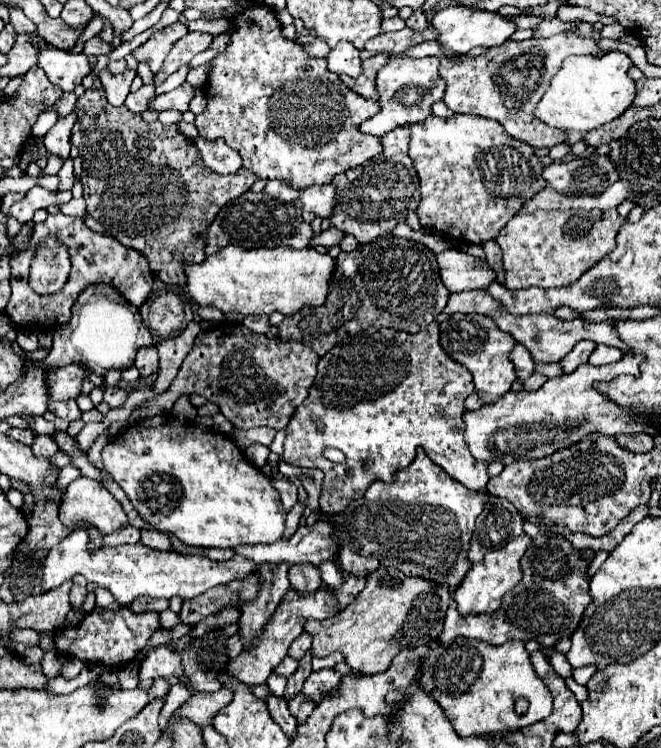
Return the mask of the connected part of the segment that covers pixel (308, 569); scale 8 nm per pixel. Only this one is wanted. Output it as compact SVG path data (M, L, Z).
M312 563L292 565L290 571L288 571L288 575L290 575L290 587L294 587L296 591L302 591L302 593L316 591L322 585L320 571Z

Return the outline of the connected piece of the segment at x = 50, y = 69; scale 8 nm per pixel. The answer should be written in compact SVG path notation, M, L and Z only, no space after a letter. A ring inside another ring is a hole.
M46 49L38 53L38 67L44 69L48 79L62 91L72 91L82 83L84 75L90 71L88 57L84 53L70 53L62 49Z

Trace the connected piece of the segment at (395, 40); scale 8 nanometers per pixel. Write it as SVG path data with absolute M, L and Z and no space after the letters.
M404 27L402 31L392 31L392 33L380 33L374 39L366 41L366 49L368 51L388 51L388 53L402 53L408 47L422 43L422 41L430 41L434 39L434 31L430 31L430 27L424 33L414 33L412 29Z

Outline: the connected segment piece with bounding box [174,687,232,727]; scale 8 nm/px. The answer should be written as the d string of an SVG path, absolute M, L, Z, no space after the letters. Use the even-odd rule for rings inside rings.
M224 687L216 693L198 693L196 691L190 697L190 701L186 705L182 705L174 715L188 717L196 725L206 727L206 725L210 725L210 719L216 715L216 711L220 711L220 707L230 703L230 699L232 699L232 691L224 689Z

